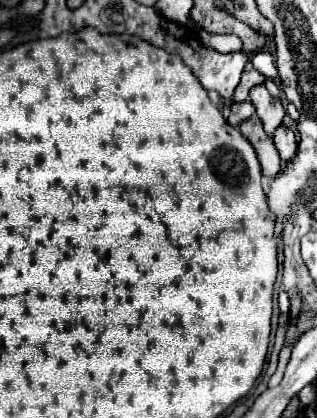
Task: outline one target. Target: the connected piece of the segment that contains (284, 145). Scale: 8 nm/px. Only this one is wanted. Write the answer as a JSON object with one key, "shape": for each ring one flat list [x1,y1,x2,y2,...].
{"shape":[[280,125,280,127,276,129,276,133,274,133,274,145,276,145,282,161,288,161,288,159,294,157,296,139,294,139,294,133,292,133,288,127]]}

